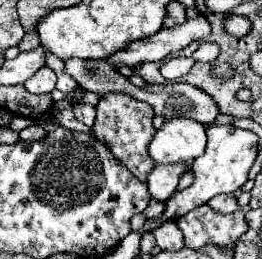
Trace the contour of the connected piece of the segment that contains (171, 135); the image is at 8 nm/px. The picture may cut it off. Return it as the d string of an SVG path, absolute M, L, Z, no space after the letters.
M173 117L155 133L149 153L157 163L191 163L207 145L205 125L187 117Z

